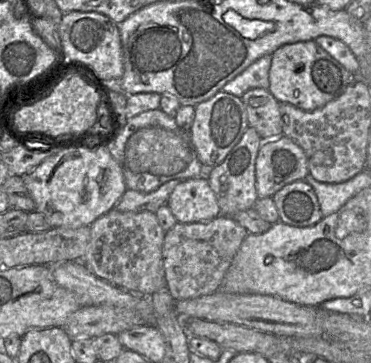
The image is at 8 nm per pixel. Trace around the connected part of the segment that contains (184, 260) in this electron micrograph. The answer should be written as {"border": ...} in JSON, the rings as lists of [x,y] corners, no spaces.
{"border":[[[219,216],[201,222],[177,222],[165,233],[163,265],[168,287],[175,301],[192,299],[218,291],[248,231],[232,216]]]}

